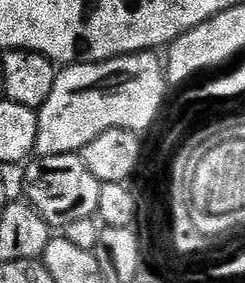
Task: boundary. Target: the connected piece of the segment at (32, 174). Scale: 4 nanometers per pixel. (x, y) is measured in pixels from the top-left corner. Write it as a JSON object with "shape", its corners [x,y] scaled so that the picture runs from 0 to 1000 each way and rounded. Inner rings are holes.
{"shape":[[[327,541],[151,551],[102,594],[98,696],[163,746],[204,802],[257,806],[306,777],[371,770],[400,753],[416,647],[388,608],[355,594]]]}

